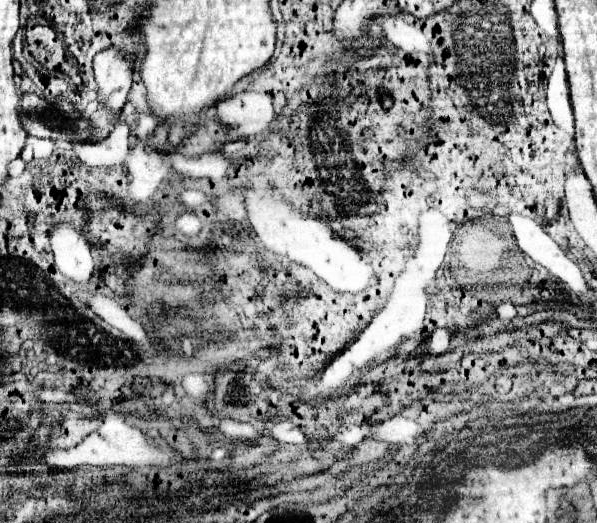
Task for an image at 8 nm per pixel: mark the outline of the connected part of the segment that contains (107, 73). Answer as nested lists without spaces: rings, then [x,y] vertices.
[[[115,48],[103,50],[93,58],[93,68],[97,82],[97,104],[117,116],[123,110],[131,88],[133,64],[129,52],[119,52]]]

